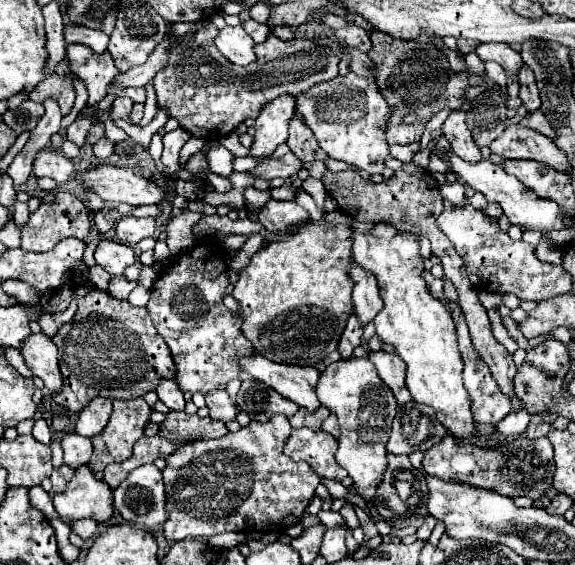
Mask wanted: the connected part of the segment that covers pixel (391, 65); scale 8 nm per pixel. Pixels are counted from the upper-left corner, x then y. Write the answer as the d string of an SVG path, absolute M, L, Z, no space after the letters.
M372 32L372 50L368 52L376 68L376 84L380 94L390 106L390 124L388 124L388 144L408 144L420 140L420 134L426 122L440 110L450 108L458 110L470 88L468 74L450 70L446 56L440 54L436 46L416 42L416 40L398 40L382 32Z

